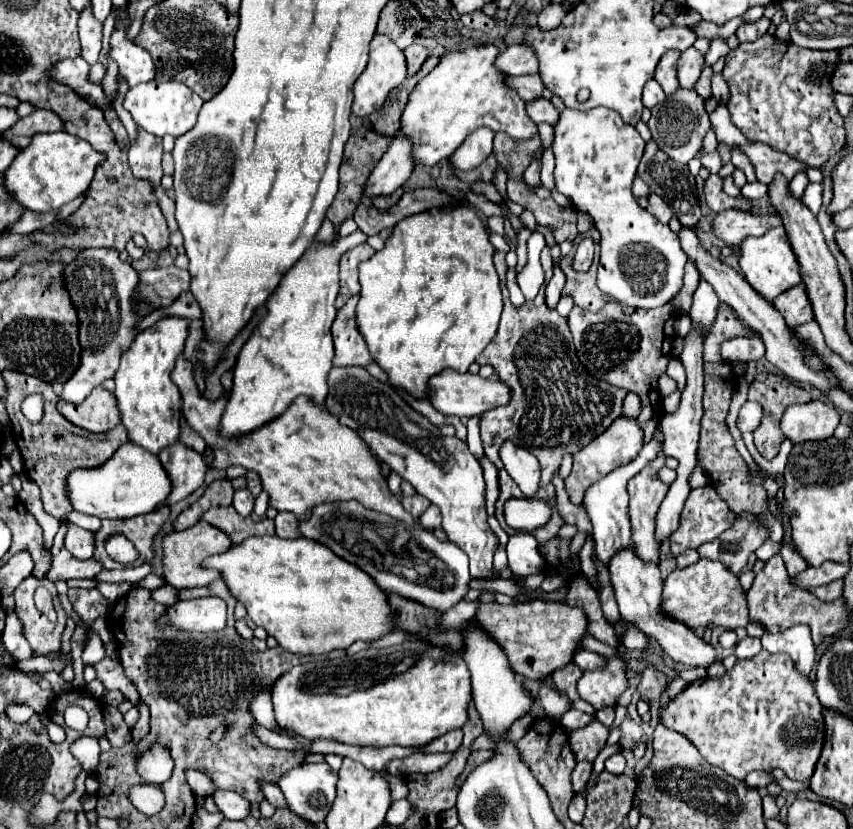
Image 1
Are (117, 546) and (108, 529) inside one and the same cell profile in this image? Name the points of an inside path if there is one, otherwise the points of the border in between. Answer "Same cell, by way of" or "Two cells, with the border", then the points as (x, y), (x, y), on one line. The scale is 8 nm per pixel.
Two cells, with the border (136, 551), (134, 544), (129, 539), (126, 539), (126, 537), (124, 537), (123, 535), (113, 536), (112, 538), (109, 538), (105, 544)

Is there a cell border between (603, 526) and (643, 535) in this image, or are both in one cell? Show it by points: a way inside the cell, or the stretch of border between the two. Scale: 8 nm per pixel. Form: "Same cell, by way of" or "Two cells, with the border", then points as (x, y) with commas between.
Two cells, with the border (632, 547), (633, 533), (629, 518), (627, 484), (634, 475), (637, 475), (648, 463), (651, 463), (657, 457)

